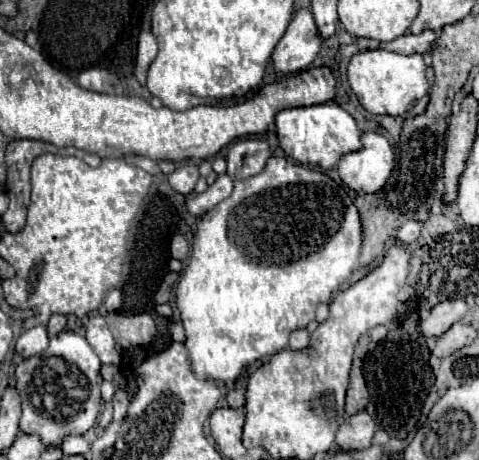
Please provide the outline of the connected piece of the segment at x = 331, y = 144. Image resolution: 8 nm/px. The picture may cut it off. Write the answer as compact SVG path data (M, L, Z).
M333 101L311 105L311 107L283 109L277 113L275 125L277 125L277 137L281 149L303 165L313 165L313 167L319 165L323 169L333 169L343 155L361 149L361 141L359 141L361 133L357 129L355 119Z

